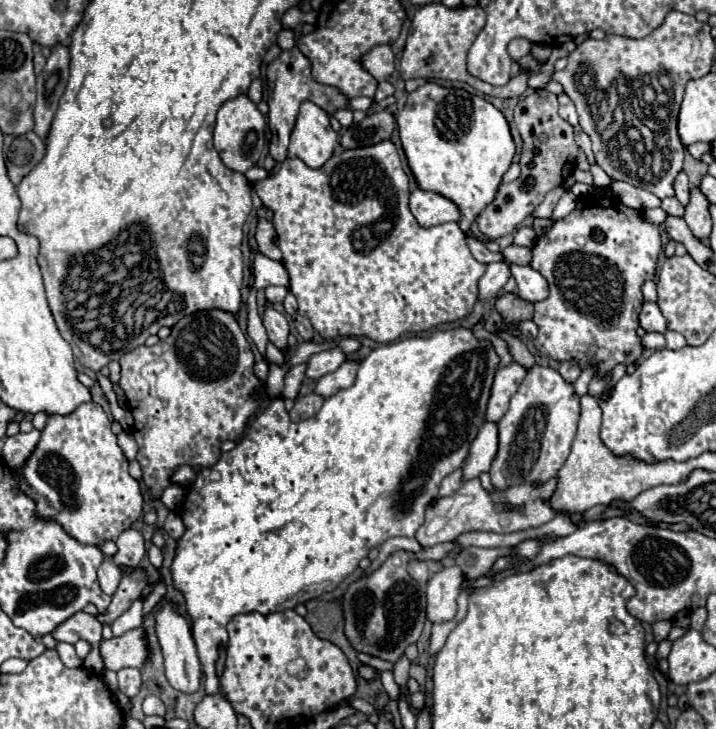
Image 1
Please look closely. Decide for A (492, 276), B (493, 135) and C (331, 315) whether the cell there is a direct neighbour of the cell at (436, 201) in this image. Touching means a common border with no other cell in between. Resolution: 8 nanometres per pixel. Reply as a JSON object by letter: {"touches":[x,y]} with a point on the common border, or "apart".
{"A":"apart","B":{"touches":[444,197]},"C":{"touches":[418,221]}}

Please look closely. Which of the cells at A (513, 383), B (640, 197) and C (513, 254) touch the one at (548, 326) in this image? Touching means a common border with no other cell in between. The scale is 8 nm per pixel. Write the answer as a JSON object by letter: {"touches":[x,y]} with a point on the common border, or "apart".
{"A":"apart","B":{"touches":[625,205]},"C":{"touches":[531,256]}}

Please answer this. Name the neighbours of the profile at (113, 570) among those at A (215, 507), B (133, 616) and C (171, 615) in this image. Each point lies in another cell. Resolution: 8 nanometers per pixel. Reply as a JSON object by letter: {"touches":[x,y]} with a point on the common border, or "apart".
{"A":"apart","B":"apart","C":"apart"}

